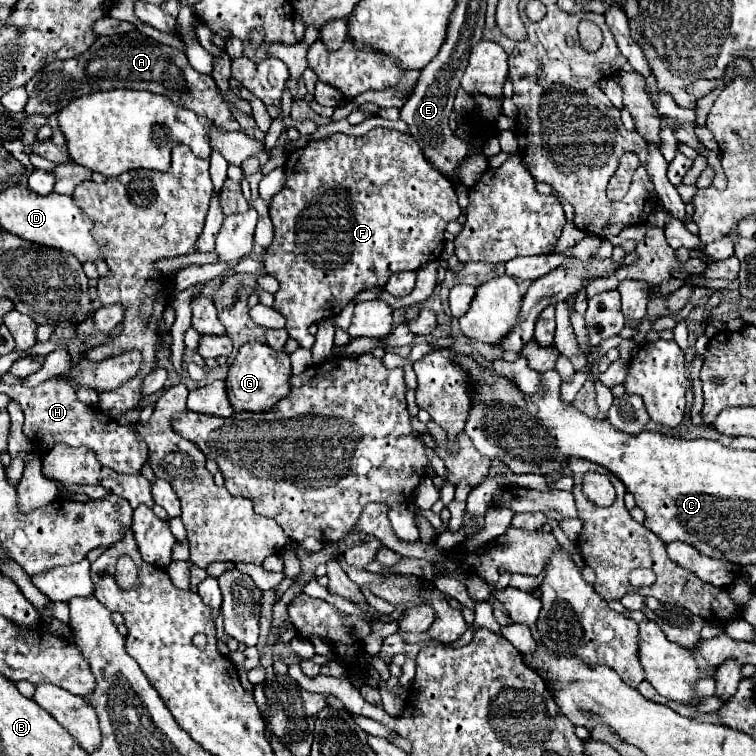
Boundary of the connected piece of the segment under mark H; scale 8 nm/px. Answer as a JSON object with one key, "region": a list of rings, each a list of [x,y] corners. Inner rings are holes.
{"region":[[[61,376],[49,378],[35,388],[27,388],[27,386],[9,388],[9,396],[21,406],[25,414],[23,434],[29,436],[33,442],[45,442],[49,450],[52,450],[57,442],[65,442],[69,446],[85,444],[93,452],[97,452],[99,462],[103,466],[113,468],[115,472],[123,472],[123,474],[139,472],[143,462],[147,460],[147,444],[133,434],[131,426],[121,426],[109,420],[109,416],[105,416],[97,408],[91,408],[79,402],[73,386]]]}

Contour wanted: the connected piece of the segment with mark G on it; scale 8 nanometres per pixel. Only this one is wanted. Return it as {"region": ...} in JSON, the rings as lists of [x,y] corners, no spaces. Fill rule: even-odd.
{"region":[[[247,342],[239,348],[233,364],[229,366],[227,374],[227,392],[233,408],[237,412],[257,412],[265,408],[273,408],[281,396],[289,394],[289,378],[291,378],[291,364],[289,354],[273,350],[269,344],[263,342]]]}

